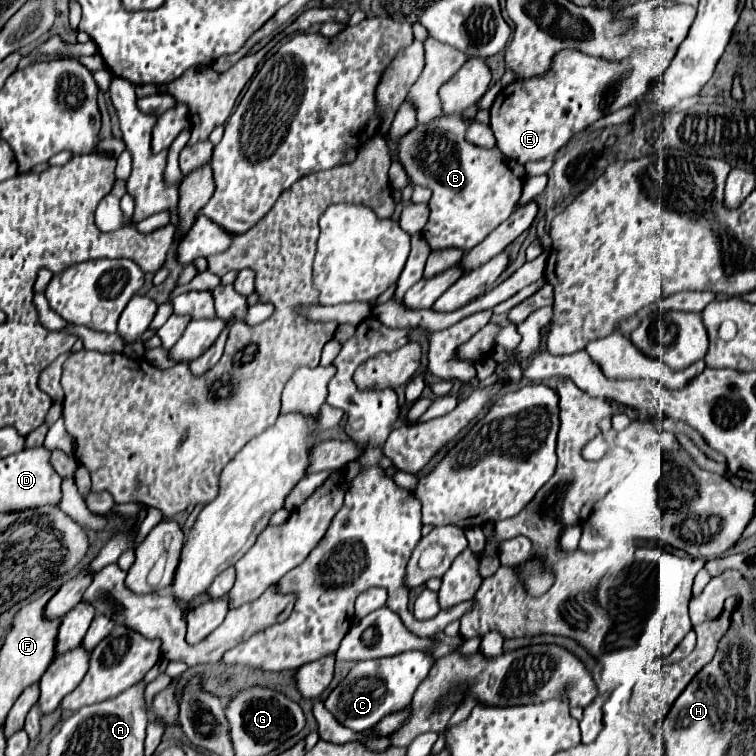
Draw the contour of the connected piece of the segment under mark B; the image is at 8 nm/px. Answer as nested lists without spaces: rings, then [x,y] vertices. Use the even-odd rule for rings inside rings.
[[[444,114],[430,124],[418,124],[394,140],[396,160],[406,170],[410,182],[432,190],[430,218],[422,236],[432,250],[438,251],[431,251],[427,259],[426,279],[458,264],[464,252],[474,248],[484,236],[500,226],[516,210],[522,192],[524,166],[502,156],[498,150],[486,150],[468,142],[468,124],[470,122],[462,114]],[[456,248],[462,248],[464,252]]]

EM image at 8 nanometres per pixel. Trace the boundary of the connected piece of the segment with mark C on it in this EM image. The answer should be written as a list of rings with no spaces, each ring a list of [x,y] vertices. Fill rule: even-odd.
[[[422,650],[402,652],[398,656],[388,656],[382,660],[358,662],[348,672],[348,676],[330,692],[324,706],[342,726],[346,726],[354,732],[372,728],[384,716],[402,712],[410,706],[418,684],[428,676],[434,662],[436,662],[436,658],[430,652],[422,652]]]

